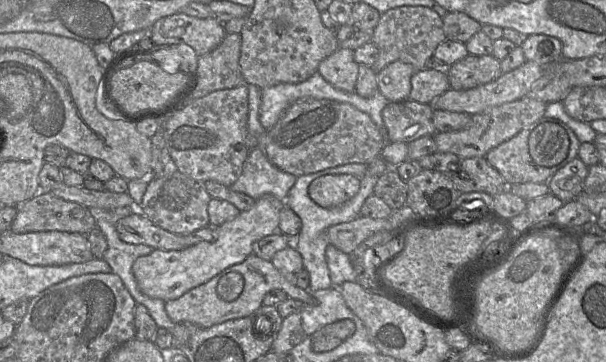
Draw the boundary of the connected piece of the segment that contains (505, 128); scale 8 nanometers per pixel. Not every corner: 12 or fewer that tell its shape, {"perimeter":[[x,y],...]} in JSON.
{"perimeter":[[525,96],[471,116],[468,127],[433,136],[459,158],[491,149],[544,117]]}

